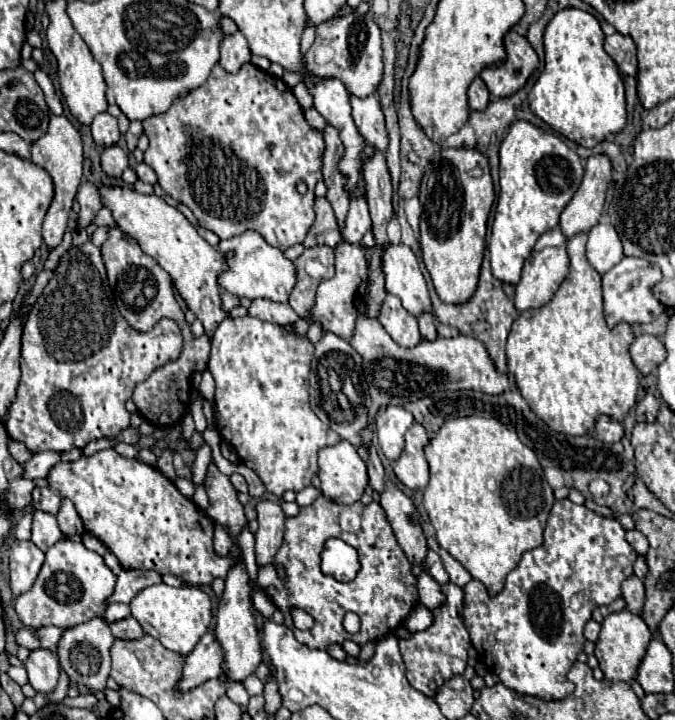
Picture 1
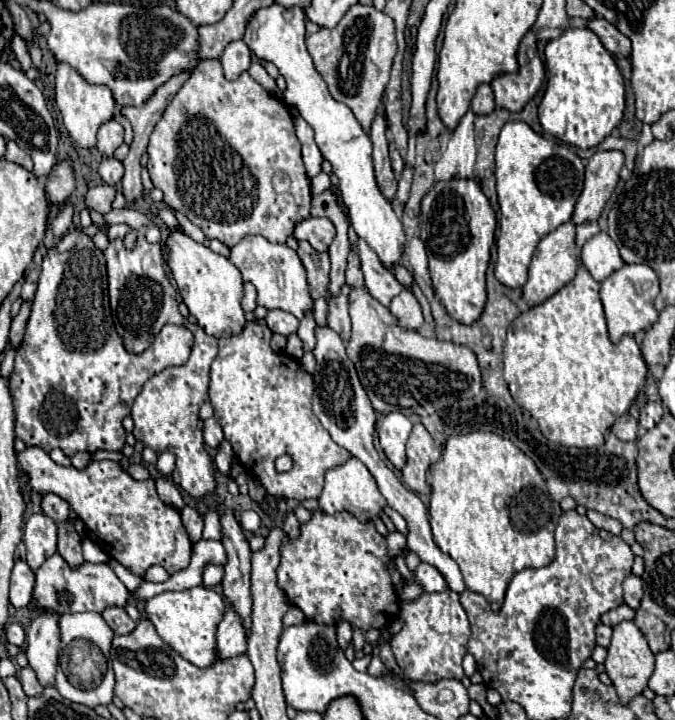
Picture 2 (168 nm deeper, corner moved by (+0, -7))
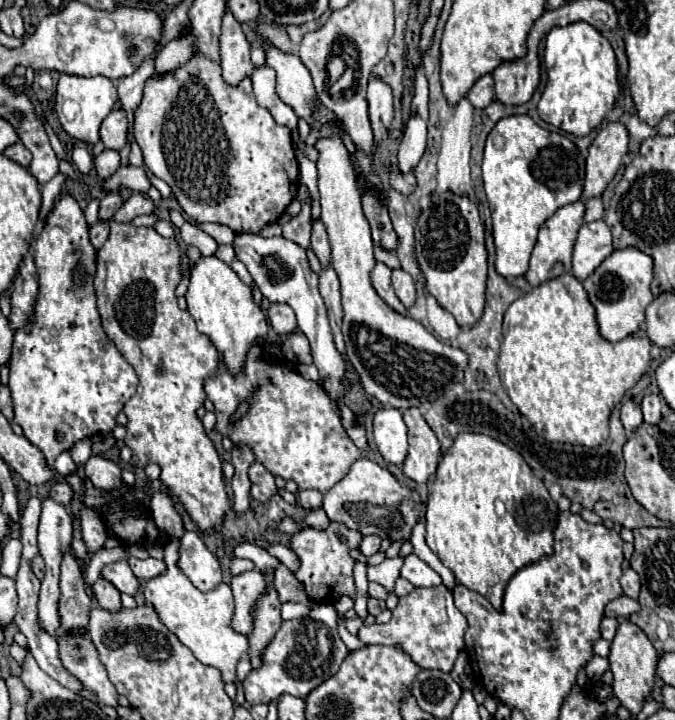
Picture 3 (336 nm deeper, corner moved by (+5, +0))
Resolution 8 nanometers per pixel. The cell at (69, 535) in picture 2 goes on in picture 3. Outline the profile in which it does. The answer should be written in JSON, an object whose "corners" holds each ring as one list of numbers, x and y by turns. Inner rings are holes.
{"corners":[[66,551,60,565,60,621,62,629,80,631,88,627,90,599,84,591,82,573,72,551]]}

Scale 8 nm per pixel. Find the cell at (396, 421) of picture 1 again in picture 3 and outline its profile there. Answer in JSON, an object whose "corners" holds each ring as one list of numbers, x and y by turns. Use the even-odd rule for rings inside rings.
{"corners":[[384,407,374,415,374,441,386,463,402,465,408,453,406,423,394,407]]}

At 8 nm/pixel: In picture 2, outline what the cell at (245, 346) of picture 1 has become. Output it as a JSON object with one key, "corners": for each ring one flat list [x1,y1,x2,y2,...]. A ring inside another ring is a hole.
{"corners":[[249,322,237,336,219,340,219,354,217,360,211,364,209,374,209,400,215,410,215,420,221,424,225,440,233,446,247,474,259,478,271,496,295,498,299,502,307,498,319,498,323,490,325,472,333,466,341,466,341,462,347,462,351,454,333,442,331,434,321,426,321,422,313,414,313,378,291,358,273,352,269,342,271,330,257,322],[283,454,289,454,293,458,293,468,285,474,279,474,275,470,275,460]]}

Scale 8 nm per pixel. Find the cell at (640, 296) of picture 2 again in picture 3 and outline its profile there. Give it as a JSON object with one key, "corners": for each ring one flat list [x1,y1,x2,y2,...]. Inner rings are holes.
{"corners":[[634,247,614,251,586,281,584,289,596,309,596,321,600,335,608,341,620,341,640,329,644,323,644,311,652,303,650,293,652,281,652,259]]}

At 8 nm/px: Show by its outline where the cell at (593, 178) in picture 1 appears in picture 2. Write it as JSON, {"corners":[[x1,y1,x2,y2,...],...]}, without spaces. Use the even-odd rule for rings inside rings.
{"corners":[[619,150,595,152,589,158,585,168,585,186,571,218,575,224,595,222,601,216,605,202,611,198,619,182,619,172,623,164,625,156]]}

